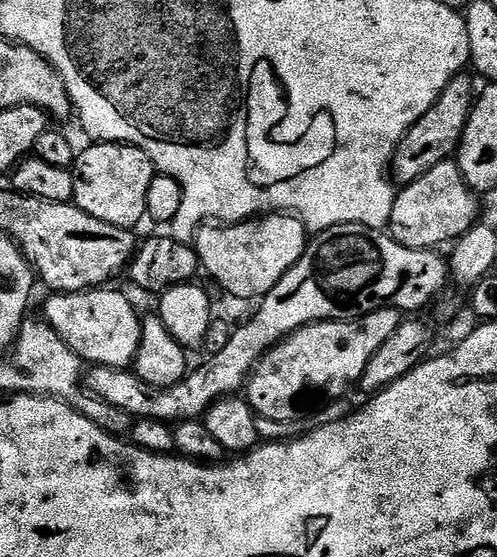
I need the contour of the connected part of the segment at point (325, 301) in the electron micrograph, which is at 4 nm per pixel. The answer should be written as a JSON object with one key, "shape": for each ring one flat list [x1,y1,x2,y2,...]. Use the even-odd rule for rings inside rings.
{"shape":[[335,225,326,231,315,234,308,242,308,248,278,279,278,283,255,306,256,314,245,325,236,325,232,330,230,343,222,347,222,351,211,354,205,365,191,370,174,387,150,387,150,383,142,383,134,371,128,369,110,369,101,365,91,366,86,373,86,389,93,397,113,405,122,411,129,419,154,419,179,423,195,421,203,418,209,407,215,401,239,394,248,384,256,364,264,358,264,354,283,341,294,331,314,324,315,321,350,321,354,317,364,317,375,309,399,309,401,314,416,315,419,309,424,309,447,285,450,285,449,262,439,257,439,252,431,249,411,249,402,247,387,232,371,229,365,225]]}

